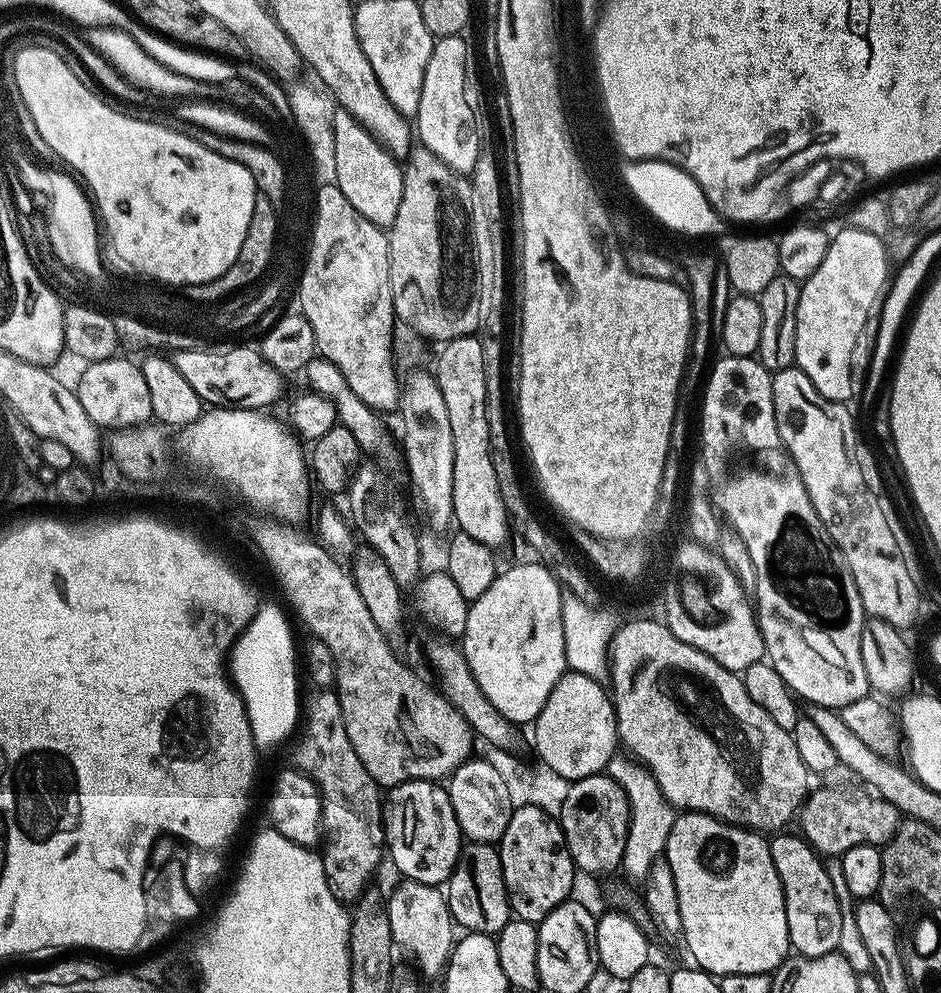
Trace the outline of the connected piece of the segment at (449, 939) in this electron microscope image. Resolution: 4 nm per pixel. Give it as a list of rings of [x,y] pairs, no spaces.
[[[403,879],[386,902],[393,943],[406,950],[423,972],[436,975],[445,967],[454,947],[454,921],[445,893],[435,885]]]

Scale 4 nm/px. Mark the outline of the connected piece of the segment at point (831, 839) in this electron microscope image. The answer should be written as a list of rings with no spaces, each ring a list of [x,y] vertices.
[[[813,791],[798,813],[799,831],[821,854],[839,855],[863,844],[885,845],[896,832],[898,813],[890,802],[869,796],[835,796],[832,792],[825,795]]]

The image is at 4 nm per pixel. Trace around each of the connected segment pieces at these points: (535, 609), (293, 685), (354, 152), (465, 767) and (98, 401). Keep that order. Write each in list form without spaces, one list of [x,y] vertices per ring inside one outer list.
[[[533,563],[516,564],[505,572],[503,569],[496,580],[490,582],[490,590],[469,603],[466,630],[462,637],[462,651],[474,682],[478,682],[482,694],[490,700],[490,706],[517,726],[531,725],[535,721],[542,706],[546,706],[546,698],[550,698],[550,690],[554,690],[554,686],[564,677],[567,665],[562,594],[559,594],[557,581],[549,569],[543,563]]]
[[[261,603],[247,627],[233,643],[228,655],[228,675],[233,687],[241,697],[247,710],[247,718],[251,726],[251,734],[257,749],[270,748],[282,740],[289,738],[297,729],[300,720],[300,705],[298,706],[298,650],[294,648],[292,630],[286,618],[285,609],[279,604]]]
[[[338,108],[333,111],[332,132],[334,138],[335,185],[345,194],[346,200],[364,218],[380,228],[392,226],[398,214],[404,189],[404,170],[391,153],[366,131],[350,113]]]
[[[472,758],[453,772],[446,787],[461,835],[475,844],[499,843],[509,825],[514,806],[510,802],[506,782],[499,777],[498,770],[490,766],[487,759]]]
[[[115,355],[102,362],[85,363],[81,367],[84,369],[80,372],[80,381],[74,384],[78,402],[82,402],[82,410],[90,414],[96,427],[101,430],[138,428],[153,419],[150,389],[146,386],[146,378],[142,378],[140,364],[137,361],[120,359],[119,355]]]

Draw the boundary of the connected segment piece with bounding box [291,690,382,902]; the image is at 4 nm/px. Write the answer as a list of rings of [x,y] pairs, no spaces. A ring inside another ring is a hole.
[[[317,692],[308,709],[303,709],[291,767],[319,789],[324,873],[337,900],[352,902],[365,889],[364,882],[375,873],[382,857],[382,788],[366,772],[347,738],[336,692]]]

